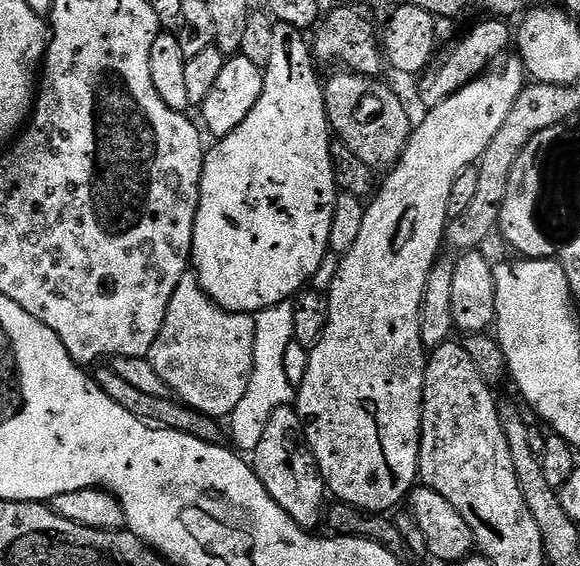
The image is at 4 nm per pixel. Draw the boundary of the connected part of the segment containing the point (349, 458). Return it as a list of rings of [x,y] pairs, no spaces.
[[[515,56],[506,58],[500,65],[494,66],[477,79],[472,79],[463,89],[459,89],[447,101],[438,107],[428,108],[424,112],[425,120],[414,126],[409,144],[401,154],[401,159],[393,166],[393,170],[384,176],[385,184],[380,184],[379,190],[372,196],[371,202],[365,208],[363,217],[363,230],[358,240],[346,255],[340,256],[337,271],[333,275],[333,284],[327,289],[329,297],[329,320],[321,340],[309,352],[309,364],[306,376],[295,391],[295,406],[297,415],[307,424],[305,440],[313,450],[315,461],[319,465],[321,475],[325,479],[325,486],[330,496],[336,497],[340,502],[349,503],[364,511],[389,513],[397,502],[404,500],[412,492],[419,479],[417,466],[421,456],[421,410],[423,409],[423,385],[425,384],[425,365],[427,362],[427,348],[421,340],[421,306],[423,293],[427,289],[427,277],[431,269],[437,264],[442,254],[441,247],[445,243],[445,228],[449,226],[449,202],[451,201],[451,185],[455,185],[455,177],[463,173],[467,167],[472,167],[480,160],[482,153],[491,145],[491,137],[499,133],[503,121],[507,121],[507,113],[511,113],[511,105],[519,97],[519,93],[527,85],[527,70],[523,61]]]

